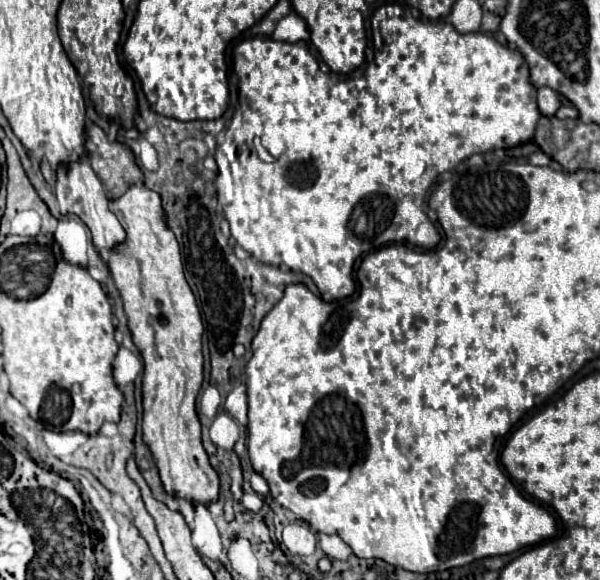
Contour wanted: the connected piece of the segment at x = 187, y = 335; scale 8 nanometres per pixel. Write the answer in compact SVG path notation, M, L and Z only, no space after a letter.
M146 185L130 187L120 199L110 203L110 209L120 219L122 227L128 233L126 245L118 245L110 251L108 267L114 277L114 283L122 295L124 311L128 315L128 327L134 337L134 345L140 349L144 359L142 374L143 395L143 440L156 461L162 485L168 495L188 499L190 503L200 501L200 505L216 503L220 499L220 479L216 469L210 465L208 455L202 447L202 429L196 411L196 397L202 387L202 317L196 305L196 297L184 277L184 265L180 255L180 245L174 231L166 223L166 211L162 199L156 191L150 191Z

